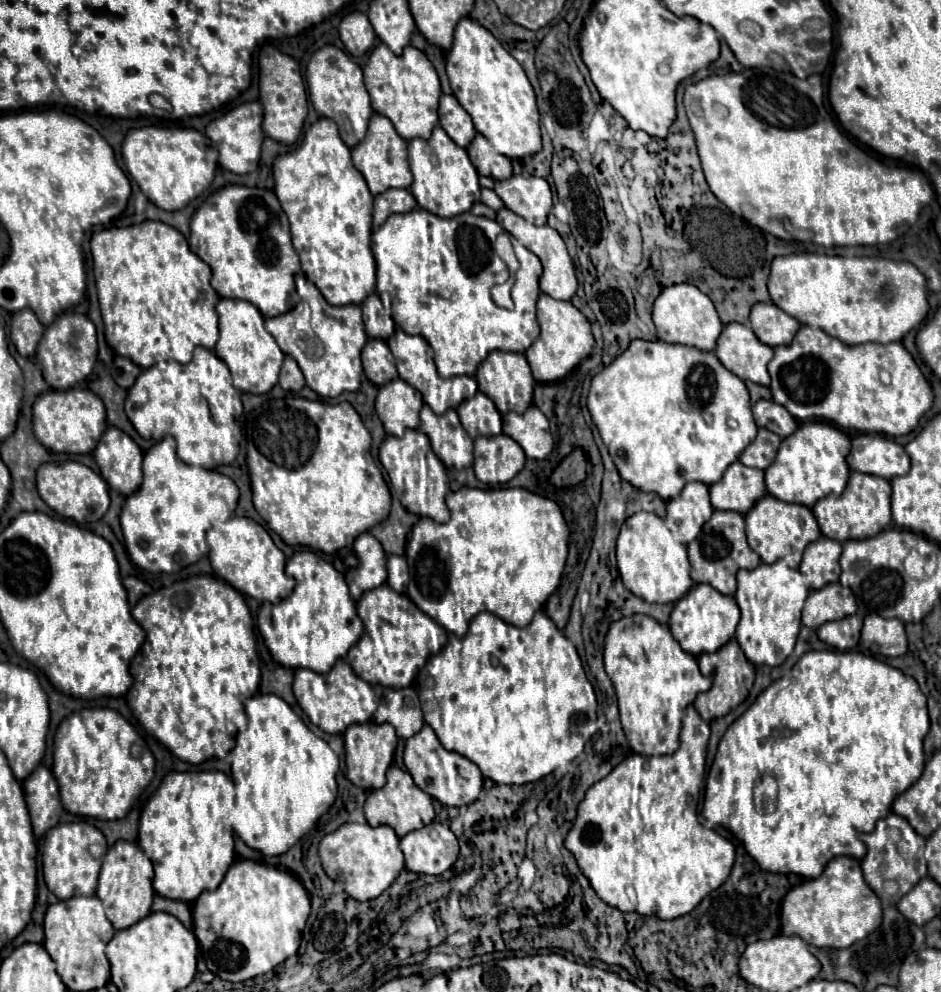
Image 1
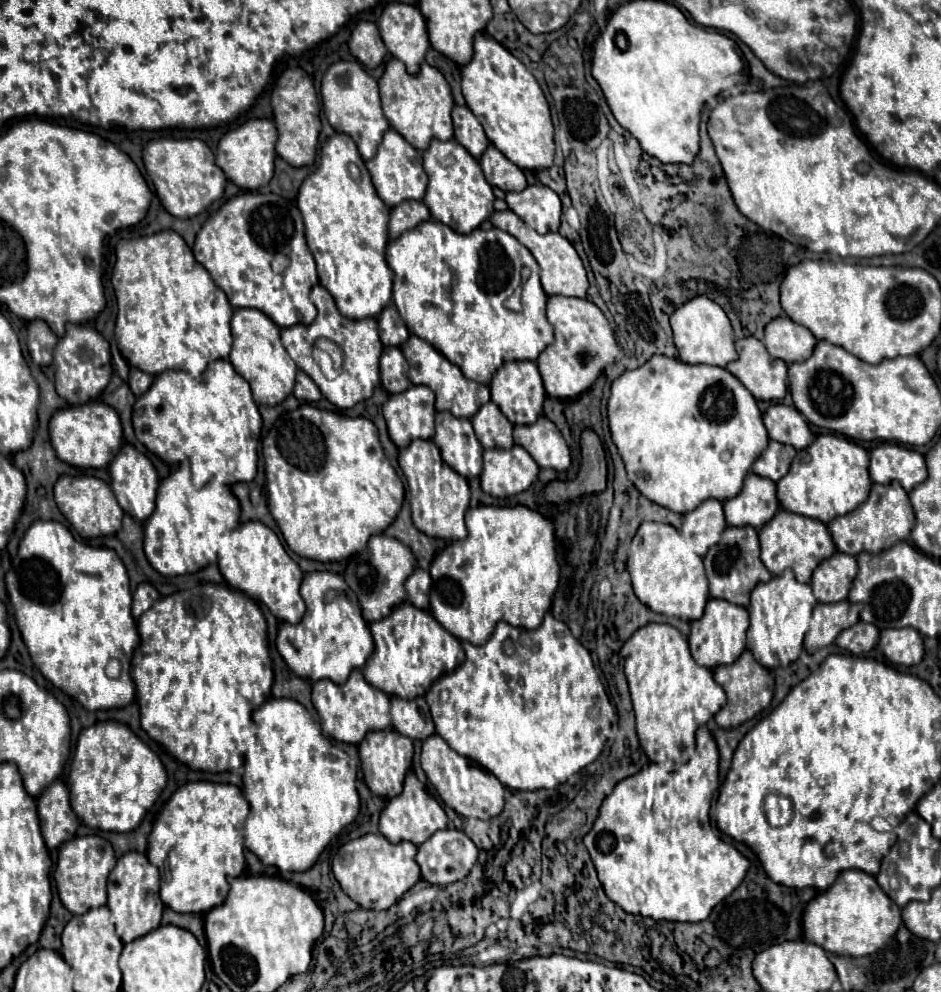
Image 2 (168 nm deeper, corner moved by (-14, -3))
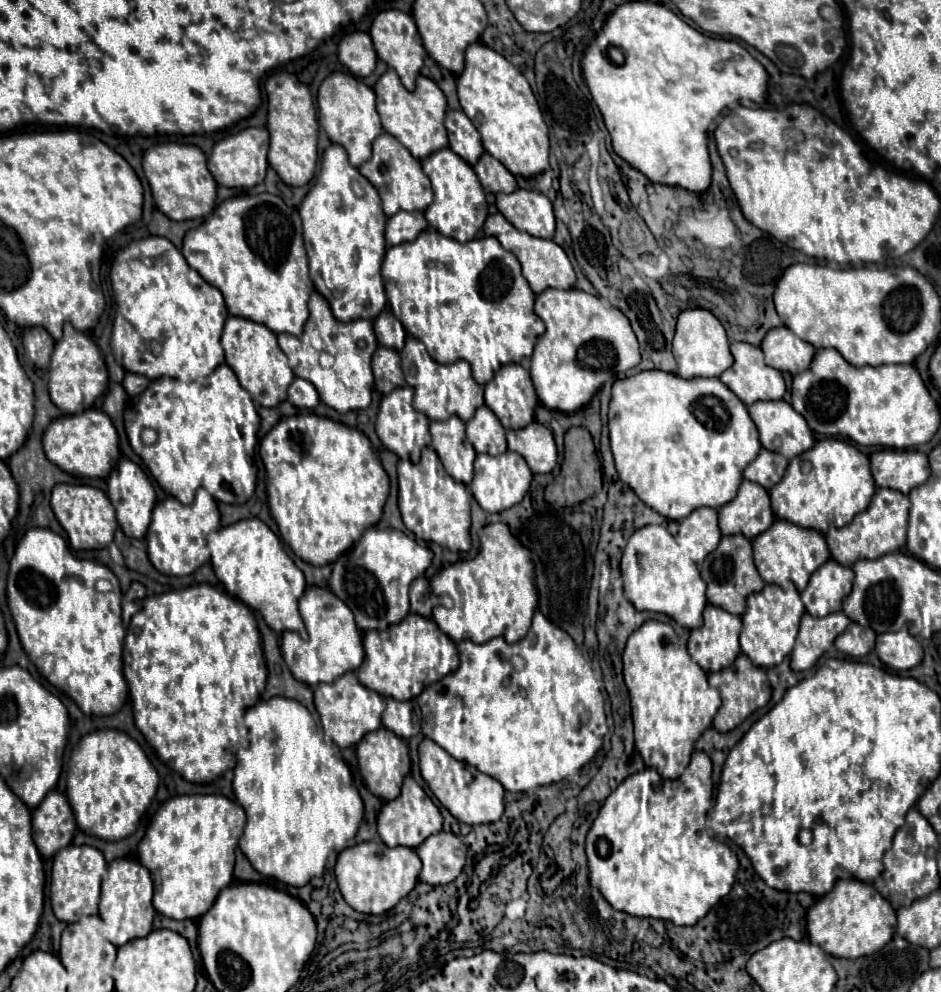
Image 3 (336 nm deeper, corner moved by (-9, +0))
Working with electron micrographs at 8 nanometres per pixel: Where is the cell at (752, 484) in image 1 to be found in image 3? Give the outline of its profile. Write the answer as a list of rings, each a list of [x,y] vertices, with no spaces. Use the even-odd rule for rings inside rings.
[[[743,481],[733,501],[719,509],[719,527],[723,535],[745,535],[753,539],[767,531],[775,515],[771,511],[769,493],[751,481]]]

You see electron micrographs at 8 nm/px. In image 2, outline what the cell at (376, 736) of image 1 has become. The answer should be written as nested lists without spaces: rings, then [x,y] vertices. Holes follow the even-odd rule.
[[[386,728],[386,730],[374,730],[368,732],[366,738],[358,744],[360,750],[360,762],[362,762],[362,772],[364,772],[364,782],[368,784],[368,788],[372,790],[372,794],[380,796],[380,798],[394,798],[402,792],[402,784],[404,784],[404,776],[412,764],[412,740],[398,734],[394,728]]]

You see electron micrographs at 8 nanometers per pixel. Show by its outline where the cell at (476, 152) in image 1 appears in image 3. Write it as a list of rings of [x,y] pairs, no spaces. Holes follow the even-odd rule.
[[[483,153],[473,169],[485,193],[513,193],[517,189],[515,177],[489,153]]]

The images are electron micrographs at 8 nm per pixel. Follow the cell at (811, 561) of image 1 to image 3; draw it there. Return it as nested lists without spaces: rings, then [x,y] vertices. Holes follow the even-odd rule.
[[[829,559],[811,575],[809,587],[801,593],[805,611],[813,617],[825,617],[829,613],[841,611],[841,603],[851,591],[853,577],[855,575],[851,567]]]

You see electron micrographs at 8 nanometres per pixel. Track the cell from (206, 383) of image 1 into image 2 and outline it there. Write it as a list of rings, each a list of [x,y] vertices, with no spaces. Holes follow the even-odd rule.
[[[214,360],[208,364],[206,372],[198,378],[192,378],[188,372],[182,372],[182,370],[166,370],[162,374],[158,374],[150,386],[150,390],[146,390],[146,394],[142,394],[136,404],[134,404],[134,412],[132,412],[132,422],[134,422],[134,430],[136,430],[136,438],[150,450],[154,452],[156,456],[160,456],[162,460],[170,462],[170,464],[180,464],[184,460],[190,462],[190,470],[192,470],[192,484],[196,488],[202,488],[210,478],[218,478],[220,482],[224,484],[234,484],[234,482],[250,482],[254,480],[256,476],[256,468],[258,468],[258,454],[256,454],[256,448],[258,448],[258,442],[260,442],[260,430],[262,430],[262,418],[260,418],[260,412],[258,412],[258,406],[250,394],[250,386],[248,382],[230,366],[228,360]]]

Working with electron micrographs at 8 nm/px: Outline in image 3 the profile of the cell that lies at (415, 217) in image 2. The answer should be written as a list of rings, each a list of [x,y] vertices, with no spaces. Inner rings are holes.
[[[399,211],[387,221],[387,229],[385,229],[387,247],[395,247],[399,243],[413,241],[425,229],[427,229],[427,219],[423,217],[421,211],[413,211],[413,213]]]

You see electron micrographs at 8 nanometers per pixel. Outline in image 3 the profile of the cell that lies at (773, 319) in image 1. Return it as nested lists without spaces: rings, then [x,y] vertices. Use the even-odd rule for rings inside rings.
[[[775,327],[765,335],[761,349],[765,353],[765,363],[781,373],[797,375],[805,371],[815,355],[815,347],[801,341],[787,327]]]

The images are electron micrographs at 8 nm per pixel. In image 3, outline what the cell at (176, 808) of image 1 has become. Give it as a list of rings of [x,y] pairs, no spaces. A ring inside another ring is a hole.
[[[179,795],[179,797],[173,797],[169,799],[157,813],[152,817],[149,824],[149,835],[145,831],[145,837],[143,837],[143,855],[141,855],[141,845],[139,845],[139,863],[145,865],[155,881],[155,895],[153,895],[153,907],[157,913],[165,915],[165,917],[171,917],[171,919],[191,919],[191,921],[197,921],[205,911],[209,911],[209,907],[213,905],[213,899],[217,899],[219,891],[225,889],[227,885],[231,885],[233,881],[233,865],[235,865],[235,847],[237,847],[237,841],[239,837],[243,835],[243,827],[245,827],[245,811],[239,803],[227,799],[227,797],[221,797],[221,795]]]

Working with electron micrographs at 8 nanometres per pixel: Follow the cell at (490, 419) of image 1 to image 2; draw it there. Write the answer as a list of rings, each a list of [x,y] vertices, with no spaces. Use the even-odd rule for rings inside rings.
[[[494,402],[484,404],[472,416],[472,426],[484,448],[506,448],[508,450],[510,446],[514,446],[512,424],[498,410],[498,406]]]

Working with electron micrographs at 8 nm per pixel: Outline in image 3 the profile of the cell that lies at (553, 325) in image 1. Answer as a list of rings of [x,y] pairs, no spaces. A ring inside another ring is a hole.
[[[545,289],[535,297],[533,313],[545,323],[545,333],[537,337],[535,351],[531,355],[531,379],[535,385],[535,391],[539,395],[539,401],[543,407],[549,407],[551,411],[561,413],[575,413],[583,409],[593,395],[607,383],[609,379],[617,377],[619,373],[625,373],[639,365],[641,353],[637,337],[629,325],[629,319],[615,307],[605,305],[597,295],[579,291],[579,289]]]

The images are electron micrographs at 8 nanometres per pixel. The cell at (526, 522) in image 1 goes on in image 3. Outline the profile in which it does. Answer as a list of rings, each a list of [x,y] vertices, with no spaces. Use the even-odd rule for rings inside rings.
[[[503,523],[487,525],[479,537],[481,551],[477,559],[457,561],[433,577],[433,593],[441,597],[441,603],[433,609],[433,621],[455,643],[463,639],[487,643],[495,637],[503,637],[507,643],[517,643],[527,635],[537,607],[529,551],[509,535],[509,529]]]

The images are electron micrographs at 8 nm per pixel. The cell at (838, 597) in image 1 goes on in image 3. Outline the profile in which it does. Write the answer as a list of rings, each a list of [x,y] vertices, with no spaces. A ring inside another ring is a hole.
[[[843,611],[825,617],[811,617],[805,613],[791,653],[791,669],[809,671],[817,663],[817,659],[833,645],[835,637],[839,637],[845,631],[849,623],[851,621]]]

